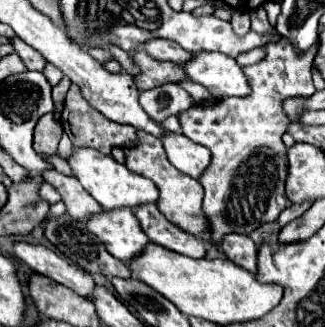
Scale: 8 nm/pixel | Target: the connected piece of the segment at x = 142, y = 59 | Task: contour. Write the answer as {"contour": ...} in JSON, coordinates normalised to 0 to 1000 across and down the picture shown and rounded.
{"contour":[[[440,150],[409,162],[409,187],[415,187],[415,199],[434,205],[434,229],[415,235],[415,254],[434,278],[477,272],[508,254],[557,254],[563,242],[575,242],[575,229],[563,223],[563,211],[551,199],[538,199],[526,187],[483,187],[483,180],[458,174]]]}

